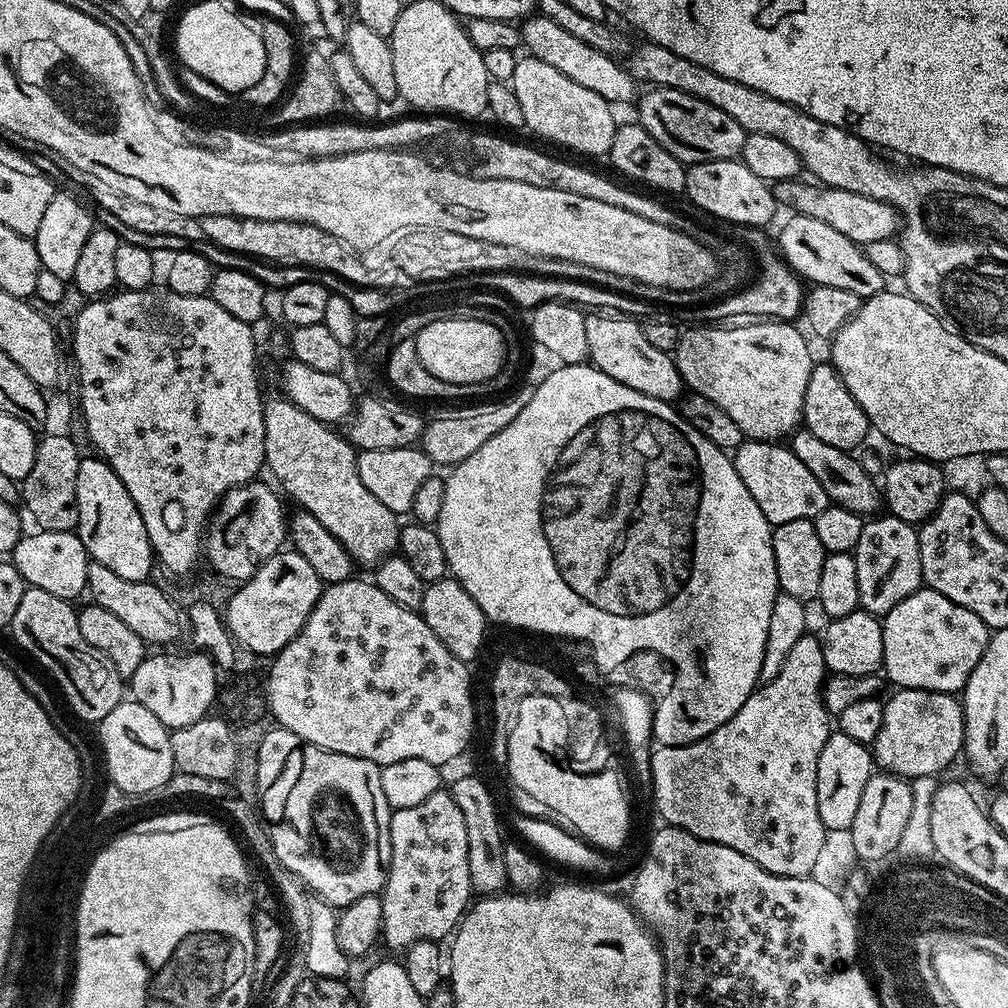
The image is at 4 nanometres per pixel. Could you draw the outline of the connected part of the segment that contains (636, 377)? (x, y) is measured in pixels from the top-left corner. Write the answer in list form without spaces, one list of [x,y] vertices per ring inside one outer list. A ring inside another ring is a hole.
[[[588,314],[584,321],[588,360],[595,368],[614,378],[614,382],[622,382],[622,386],[630,386],[630,390],[638,390],[650,398],[669,402],[681,399],[686,385],[676,368],[675,359],[652,345],[635,319],[624,314]]]

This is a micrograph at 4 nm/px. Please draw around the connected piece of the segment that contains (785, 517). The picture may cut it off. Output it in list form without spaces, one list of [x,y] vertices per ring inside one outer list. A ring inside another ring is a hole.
[[[749,440],[738,445],[731,453],[732,464],[738,470],[738,478],[746,482],[746,490],[754,497],[754,502],[766,514],[769,524],[775,526],[782,522],[795,520],[815,520],[822,510],[826,510],[830,503],[822,482],[806,470],[802,458],[792,453],[791,447],[780,442],[767,440]]]

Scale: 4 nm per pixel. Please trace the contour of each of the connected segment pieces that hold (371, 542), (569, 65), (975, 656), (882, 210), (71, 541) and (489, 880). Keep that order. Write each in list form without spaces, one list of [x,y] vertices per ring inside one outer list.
[[[269,399],[264,405],[264,463],[267,471],[276,475],[275,483],[289,497],[292,495],[303,511],[314,514],[314,518],[318,518],[318,522],[326,526],[326,530],[330,530],[330,534],[334,534],[334,538],[338,538],[338,542],[346,546],[357,565],[375,566],[384,557],[393,555],[400,547],[401,521],[396,521],[399,520],[397,513],[386,510],[386,506],[382,506],[382,502],[378,502],[378,498],[374,498],[374,494],[370,494],[370,490],[362,486],[362,478],[358,478],[358,452],[349,444],[347,435],[340,433],[339,436],[333,425],[314,418],[294,401],[279,399]]]
[[[533,14],[519,25],[519,29],[523,47],[531,56],[554,66],[554,70],[566,74],[566,78],[578,82],[578,86],[586,86],[586,90],[594,90],[594,94],[598,94],[613,106],[628,104],[632,99],[633,103],[637,99],[638,82],[625,65],[623,68],[619,64],[621,63],[619,59],[609,56],[602,50],[594,50],[594,46],[572,37],[568,31],[562,30],[562,26],[558,26],[558,22],[541,14]]]
[[[921,586],[914,594],[910,594],[910,598],[902,598],[902,602],[894,606],[894,610],[883,616],[882,623],[883,675],[888,675],[896,688],[917,688],[931,692],[959,693],[970,678],[974,666],[978,666],[990,635],[988,625],[982,622],[982,618],[978,618],[978,614],[966,610],[966,606],[950,602],[950,598],[927,586]]]
[[[799,179],[777,180],[771,185],[772,193],[776,196],[777,205],[789,204],[801,216],[818,218],[821,222],[827,222],[834,226],[840,234],[846,234],[854,243],[861,246],[870,242],[882,242],[891,240],[901,231],[902,217],[891,204],[866,198],[857,192],[850,190],[838,190],[837,188],[825,188],[819,183],[800,184]]]
[[[32,530],[29,536],[28,533],[21,535],[19,542],[12,547],[10,562],[18,570],[18,574],[22,574],[27,587],[46,590],[46,594],[54,594],[54,598],[62,598],[69,602],[76,602],[80,595],[85,595],[90,557],[75,531]]]
[[[460,776],[453,782],[452,788],[450,787],[450,795],[458,810],[462,810],[462,822],[466,822],[466,846],[473,893],[499,894],[505,891],[508,875],[506,866],[502,862],[500,816],[496,813],[496,804],[492,801],[491,790],[476,776]]]

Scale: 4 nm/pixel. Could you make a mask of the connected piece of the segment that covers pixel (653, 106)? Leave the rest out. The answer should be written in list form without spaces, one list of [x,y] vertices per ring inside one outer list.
[[[652,86],[647,90],[649,92],[645,96],[643,93],[638,100],[638,123],[654,142],[658,142],[658,146],[662,146],[662,150],[670,150],[670,154],[686,166],[707,160],[735,160],[743,153],[745,130],[726,114],[726,110],[718,110],[718,106],[673,88]]]

